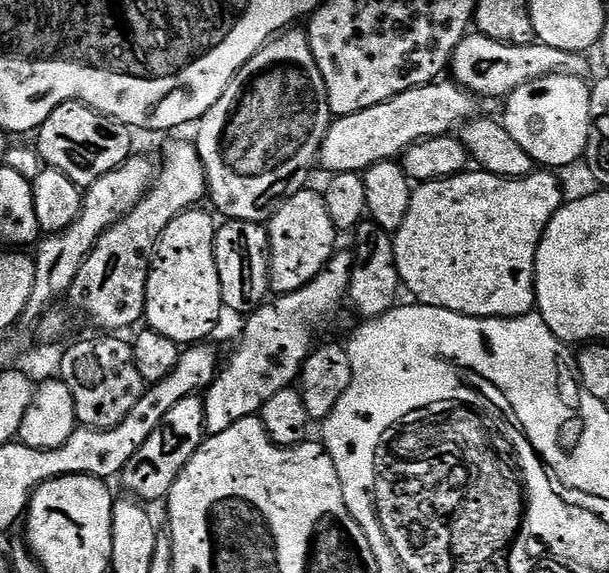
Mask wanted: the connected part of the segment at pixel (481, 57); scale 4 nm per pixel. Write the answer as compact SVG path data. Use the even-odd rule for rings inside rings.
M473 31L459 43L459 47L453 53L451 77L462 89L468 89L478 98L505 99L516 89L526 85L528 81L545 77L549 73L560 71L569 73L572 77L588 78L590 74L587 58L585 53L559 51L555 47L547 47L540 43L509 45L507 42L499 42L485 37L478 31Z

